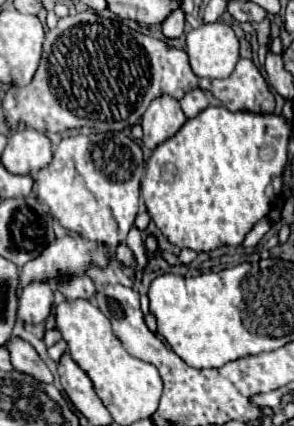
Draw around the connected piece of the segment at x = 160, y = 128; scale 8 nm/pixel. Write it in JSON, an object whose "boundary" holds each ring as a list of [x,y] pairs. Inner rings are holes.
{"boundary":[[[165,95],[155,99],[141,119],[141,127],[145,133],[143,145],[149,149],[155,149],[157,145],[173,137],[185,121],[187,117],[177,99],[165,97]]]}

